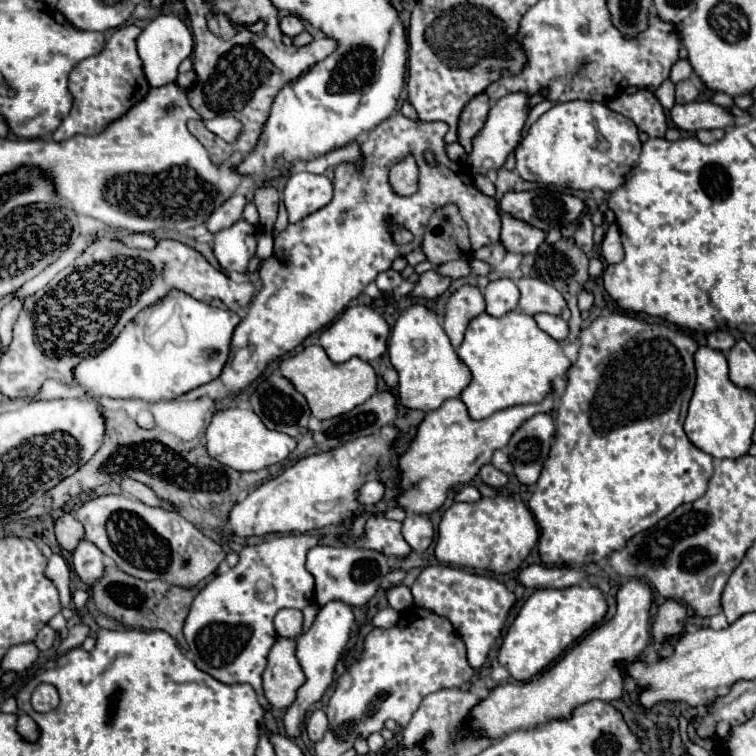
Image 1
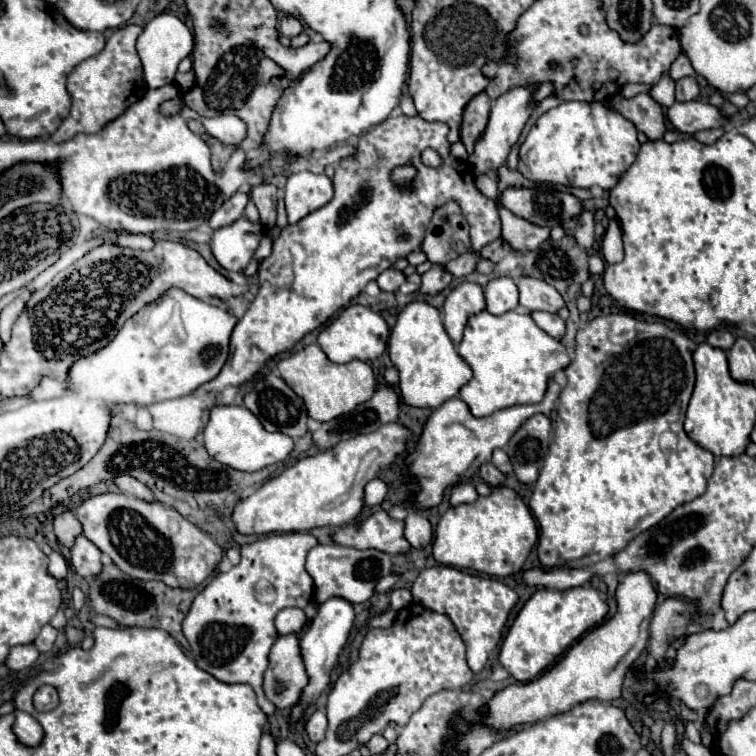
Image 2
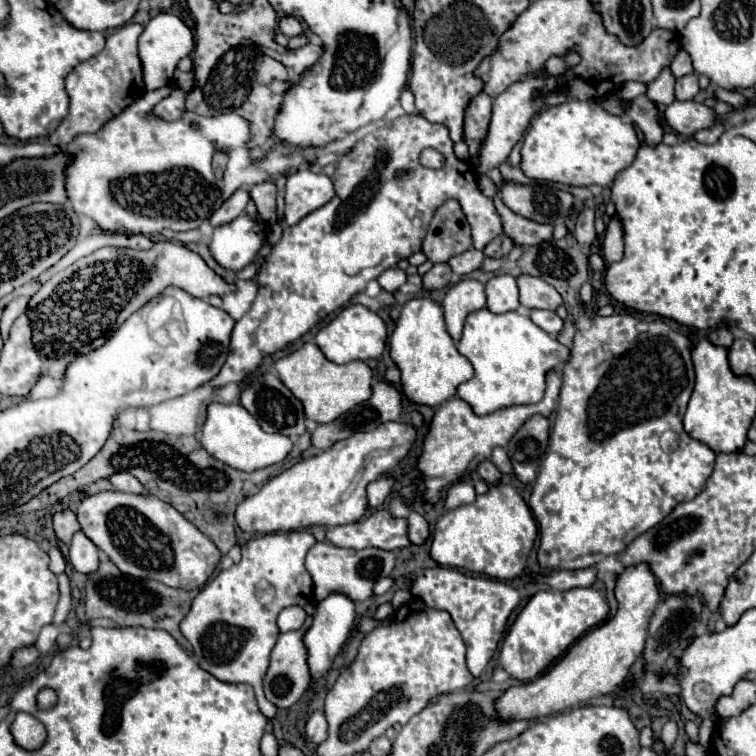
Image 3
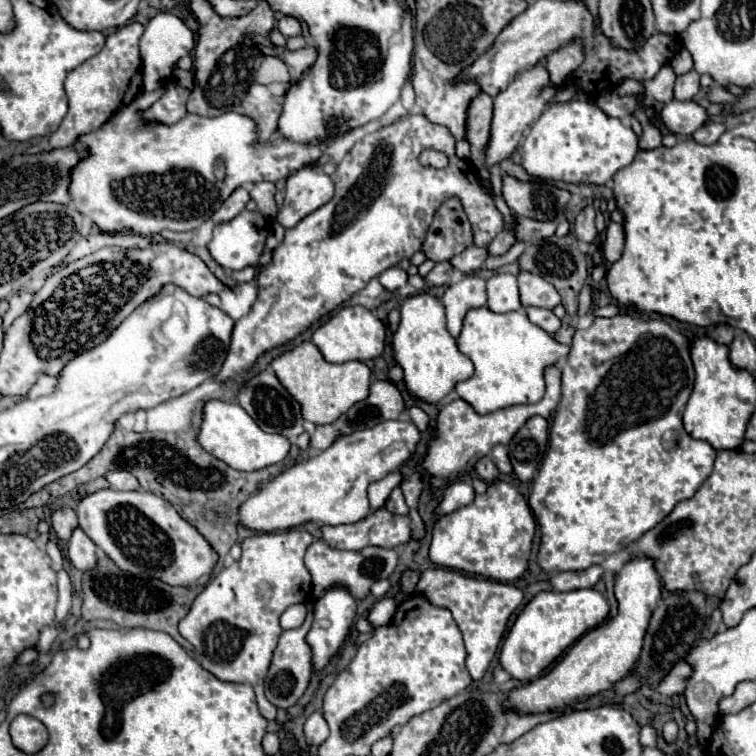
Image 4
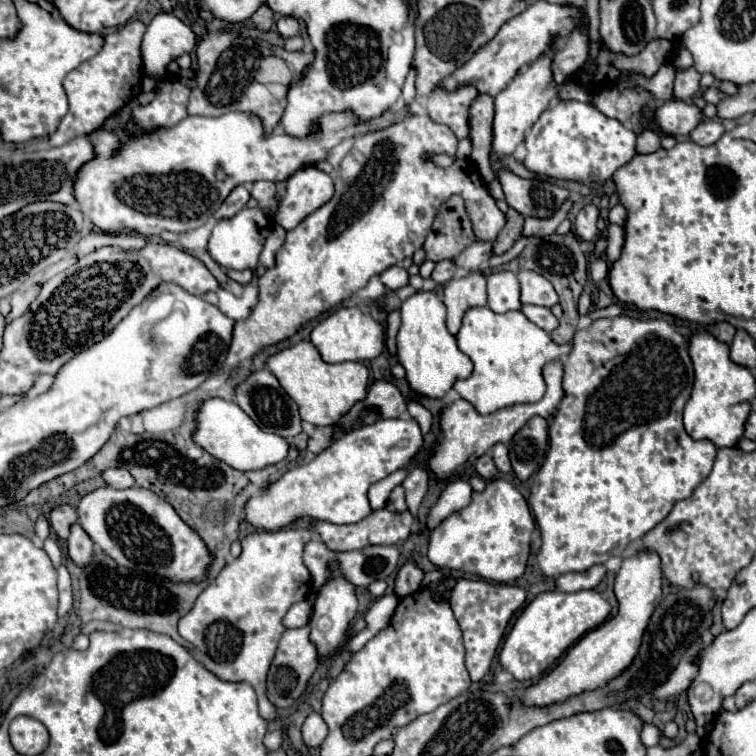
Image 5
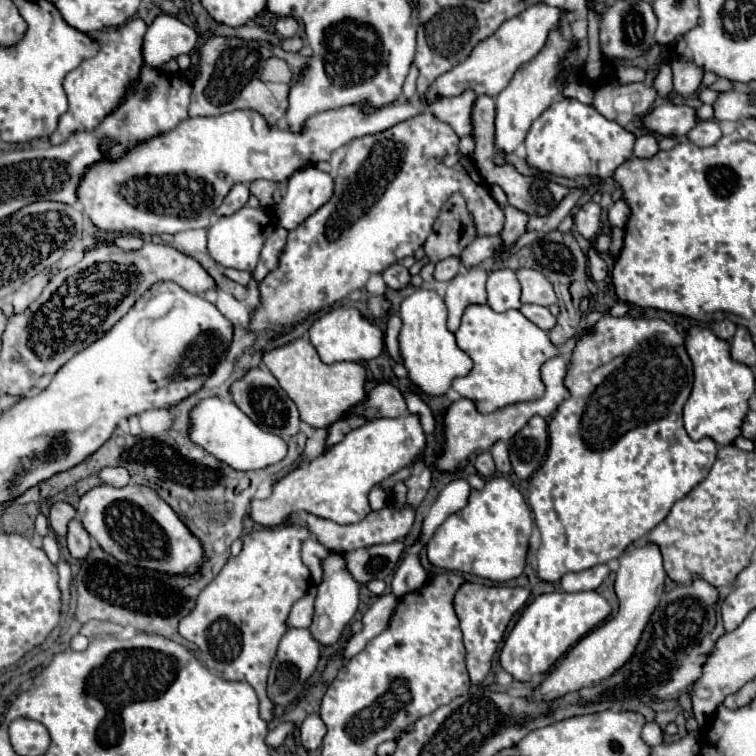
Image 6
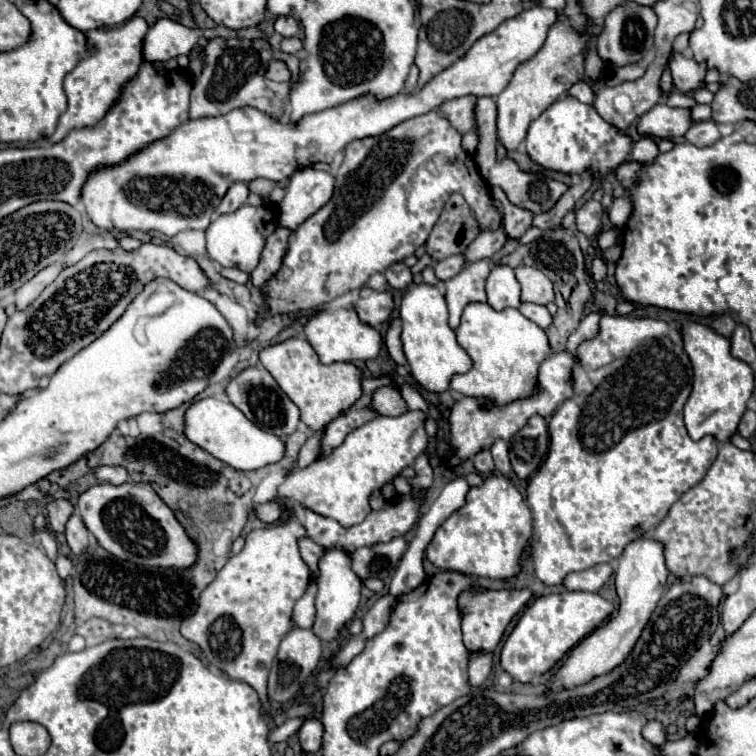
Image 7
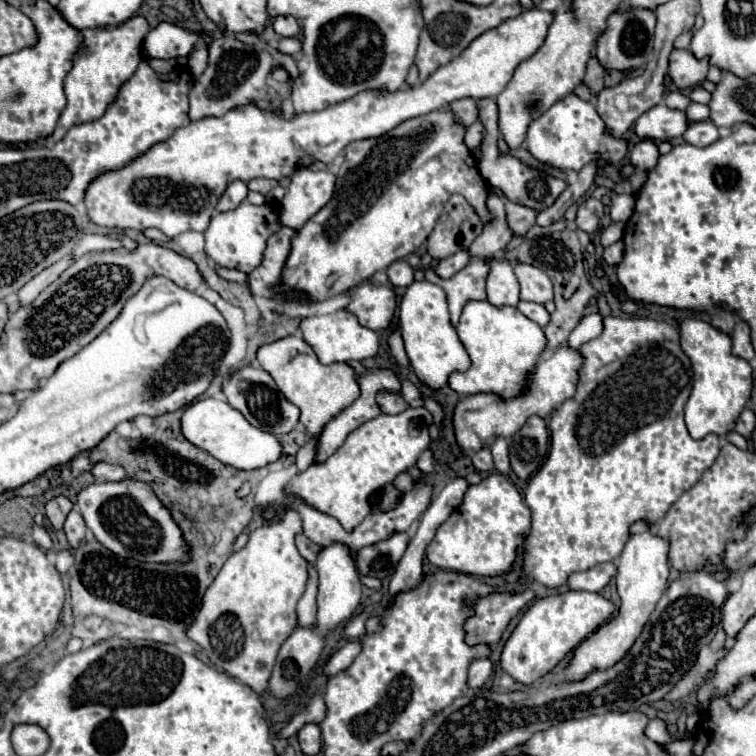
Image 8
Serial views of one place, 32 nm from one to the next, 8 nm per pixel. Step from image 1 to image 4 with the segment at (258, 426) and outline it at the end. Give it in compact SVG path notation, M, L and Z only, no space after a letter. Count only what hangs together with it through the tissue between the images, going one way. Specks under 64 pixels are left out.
M210 400L204 406L204 422L200 426L198 442L208 454L212 454L218 460L226 462L228 466L232 466L236 470L244 470L244 472L252 472L252 470L260 470L270 464L276 464L276 462L284 460L286 454L290 452L288 438L284 438L280 434L262 432L262 428L248 416L248 412L244 412L244 408L240 408L240 404L218 402L218 400Z

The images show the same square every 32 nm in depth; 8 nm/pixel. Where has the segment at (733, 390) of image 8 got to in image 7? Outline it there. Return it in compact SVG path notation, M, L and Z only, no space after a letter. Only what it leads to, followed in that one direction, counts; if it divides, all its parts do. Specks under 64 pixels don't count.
M690 322L684 328L684 350L692 360L694 384L692 394L684 406L684 424L692 440L704 436L714 436L718 442L728 442L738 430L742 414L746 412L746 402L754 392L754 374L750 366L742 360L736 360L730 354L730 340L716 336L712 328Z

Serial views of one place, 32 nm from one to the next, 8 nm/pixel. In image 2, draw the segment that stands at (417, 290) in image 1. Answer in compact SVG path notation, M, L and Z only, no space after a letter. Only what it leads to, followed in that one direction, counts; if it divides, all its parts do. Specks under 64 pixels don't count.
M436 264L426 274L422 274L422 284L420 284L418 292L426 294L426 296L434 296L434 294L442 292L444 288L448 288L450 280L452 280L452 276L448 276L448 272L444 272L444 266Z

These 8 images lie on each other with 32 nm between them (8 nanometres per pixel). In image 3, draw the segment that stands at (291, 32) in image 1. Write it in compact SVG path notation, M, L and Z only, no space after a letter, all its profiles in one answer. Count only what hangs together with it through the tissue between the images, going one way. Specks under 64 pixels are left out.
M284 16L284 18L280 18L280 32L288 38L298 36L298 34L302 34L302 26L294 16Z

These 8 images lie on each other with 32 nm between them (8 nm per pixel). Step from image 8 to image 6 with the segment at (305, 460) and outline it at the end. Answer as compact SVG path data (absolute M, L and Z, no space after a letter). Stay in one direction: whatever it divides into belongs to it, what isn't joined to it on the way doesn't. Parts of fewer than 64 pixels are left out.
M318 428L314 430L314 434L308 438L306 448L304 448L304 456L308 460L320 456L326 450L326 438L328 438L328 428Z

